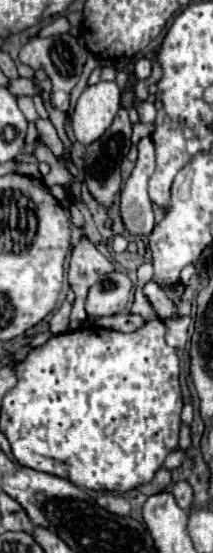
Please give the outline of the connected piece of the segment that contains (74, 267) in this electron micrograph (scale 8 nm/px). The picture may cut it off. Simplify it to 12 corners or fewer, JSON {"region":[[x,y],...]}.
{"region":[[86,236],[72,248],[68,282],[76,294],[70,330],[86,320],[84,296],[114,270]]}

